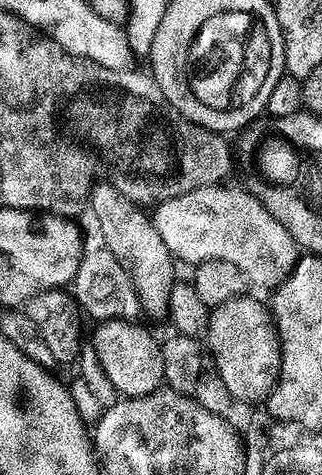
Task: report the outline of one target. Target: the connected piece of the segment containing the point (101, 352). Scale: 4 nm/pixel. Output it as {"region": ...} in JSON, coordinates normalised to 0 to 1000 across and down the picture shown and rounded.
{"region":[[[370,674],[317,678],[298,691],[283,726],[307,749],[307,766],[320,766],[320,783],[357,808],[366,832],[394,838],[457,834],[497,821],[512,794],[506,792],[506,749],[491,714],[475,714],[463,695],[438,688],[435,676],[382,678]]]}

